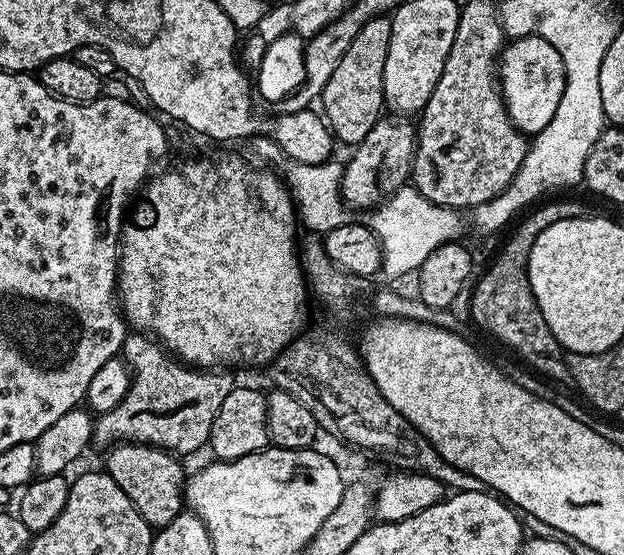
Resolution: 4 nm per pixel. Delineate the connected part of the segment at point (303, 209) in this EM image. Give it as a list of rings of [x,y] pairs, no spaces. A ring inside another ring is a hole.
[[[267,136],[252,137],[249,145],[251,145],[253,157],[260,158],[263,164],[268,167],[277,168],[282,181],[290,190],[291,197],[295,200],[298,221],[302,225],[304,222],[308,231],[325,236],[333,228],[347,225],[349,221],[347,213],[349,213],[349,210],[343,200],[343,191],[341,189],[343,166],[340,163],[335,163],[335,160],[328,160],[321,164],[295,162],[292,158],[286,157],[282,148]]]

